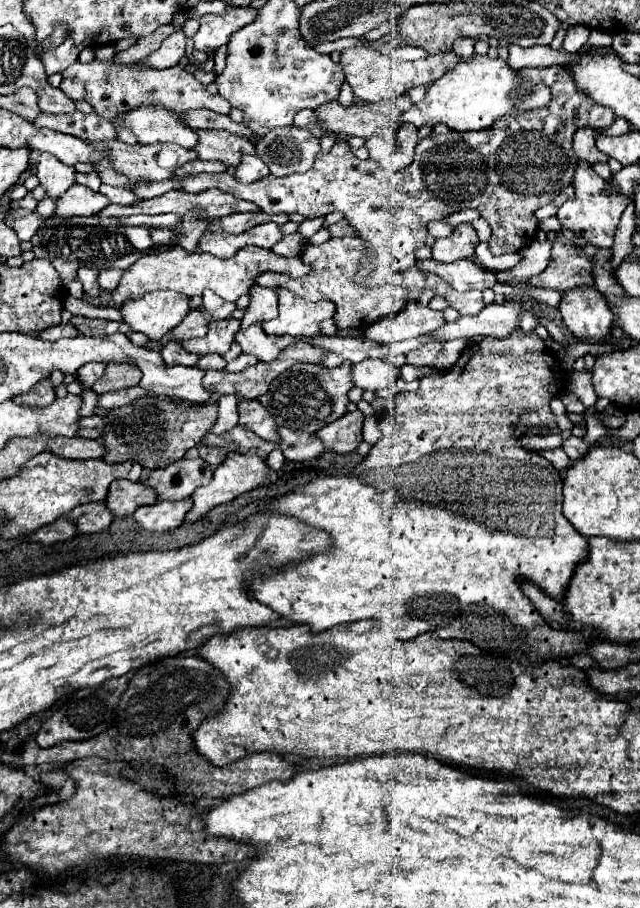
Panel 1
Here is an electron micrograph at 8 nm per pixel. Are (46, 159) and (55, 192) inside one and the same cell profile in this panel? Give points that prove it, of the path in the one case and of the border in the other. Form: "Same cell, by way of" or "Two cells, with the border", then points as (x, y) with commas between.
Same cell, by way of (57, 175)

